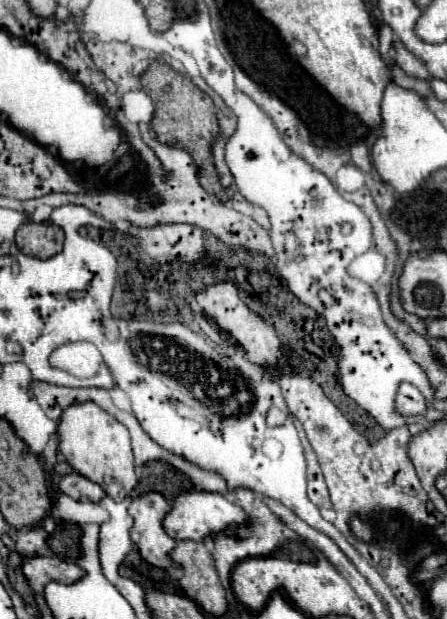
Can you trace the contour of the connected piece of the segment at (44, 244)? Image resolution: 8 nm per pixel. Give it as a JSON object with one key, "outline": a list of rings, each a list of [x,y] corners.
{"outline":[[[26,221],[16,233],[16,245],[22,253],[48,259],[62,251],[64,231],[54,223],[34,223]]]}

